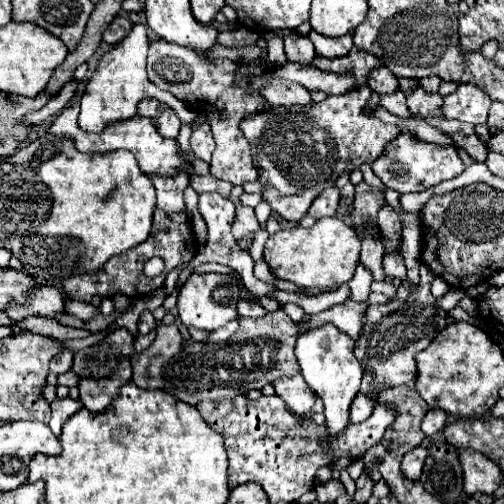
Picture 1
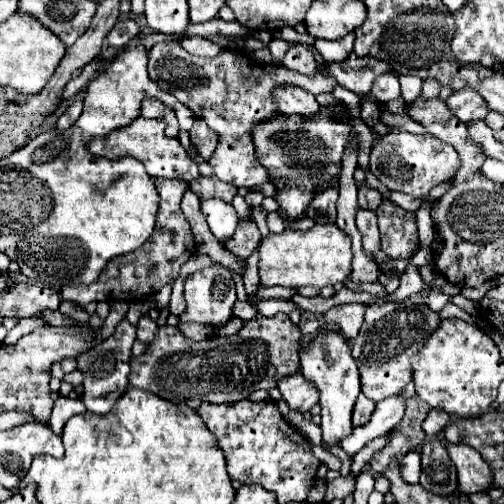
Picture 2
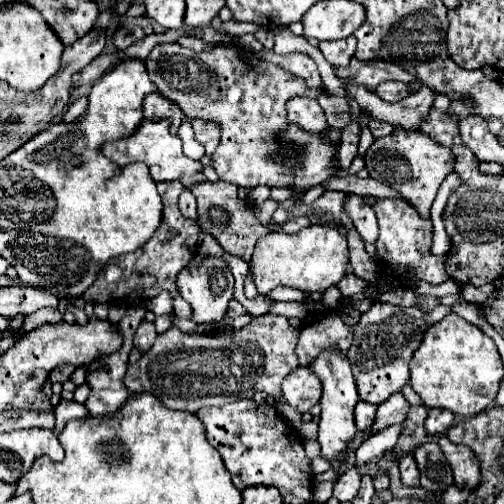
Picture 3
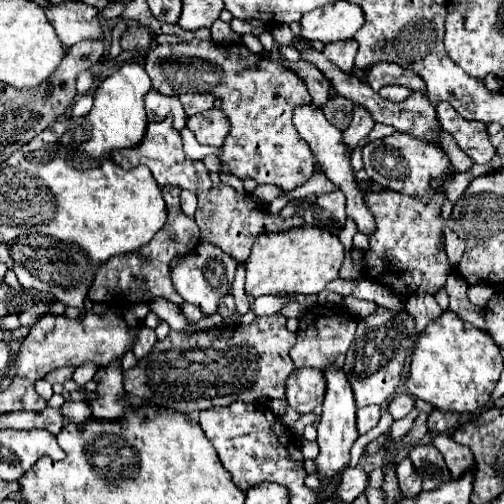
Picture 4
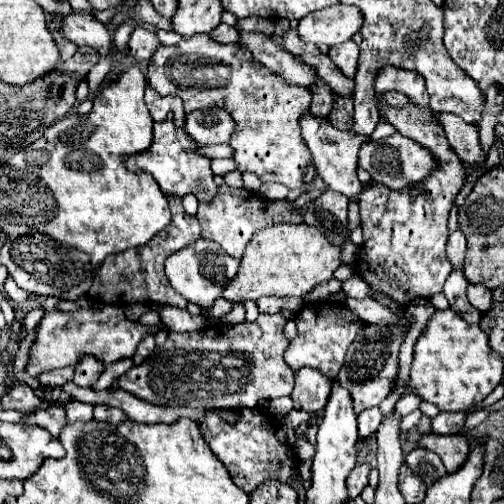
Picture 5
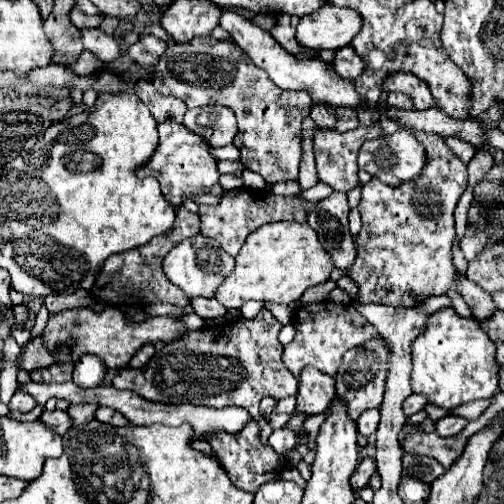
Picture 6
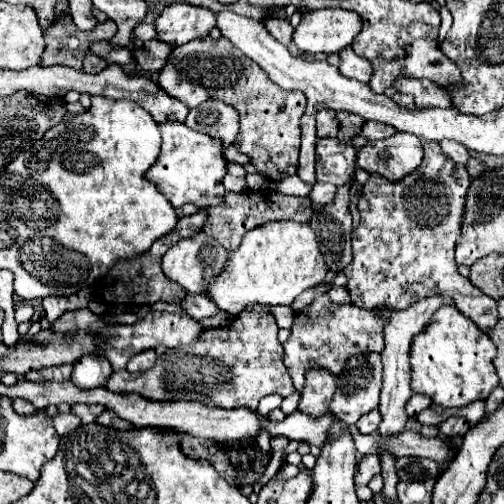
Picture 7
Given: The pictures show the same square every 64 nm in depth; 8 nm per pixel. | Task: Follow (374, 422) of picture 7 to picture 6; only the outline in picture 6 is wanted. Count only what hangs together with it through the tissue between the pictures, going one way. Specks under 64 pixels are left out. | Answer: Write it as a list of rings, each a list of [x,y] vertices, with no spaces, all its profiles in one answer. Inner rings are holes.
[[[372,408],[372,410],[364,412],[364,414],[360,416],[360,420],[356,420],[358,432],[360,432],[362,436],[370,436],[370,434],[376,432],[376,424],[378,424],[378,422],[380,422],[380,410],[378,410],[378,408]]]

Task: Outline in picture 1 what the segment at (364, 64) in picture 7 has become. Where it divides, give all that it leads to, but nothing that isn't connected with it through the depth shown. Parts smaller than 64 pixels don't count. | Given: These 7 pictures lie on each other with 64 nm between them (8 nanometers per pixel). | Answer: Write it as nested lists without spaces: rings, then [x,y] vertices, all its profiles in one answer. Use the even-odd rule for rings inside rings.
[[[310,30],[310,40],[316,48],[316,54],[320,56],[326,56],[326,58],[338,58],[338,56],[344,56],[350,52],[352,48],[352,32],[340,36],[340,38],[328,38],[328,36],[322,36],[318,34],[316,30]]]

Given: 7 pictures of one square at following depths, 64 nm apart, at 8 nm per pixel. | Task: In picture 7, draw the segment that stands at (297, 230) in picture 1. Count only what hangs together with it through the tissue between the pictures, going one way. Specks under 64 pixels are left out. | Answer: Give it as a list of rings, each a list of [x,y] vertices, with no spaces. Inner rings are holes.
[[[268,222],[260,228],[254,228],[252,232],[244,234],[244,240],[236,252],[228,254],[228,268],[222,272],[212,284],[208,284],[208,292],[204,292],[208,298],[212,298],[220,310],[238,316],[244,306],[248,304],[284,304],[290,306],[294,298],[304,292],[306,288],[312,288],[320,284],[328,274],[328,264],[318,248],[316,234],[308,224],[298,222]]]

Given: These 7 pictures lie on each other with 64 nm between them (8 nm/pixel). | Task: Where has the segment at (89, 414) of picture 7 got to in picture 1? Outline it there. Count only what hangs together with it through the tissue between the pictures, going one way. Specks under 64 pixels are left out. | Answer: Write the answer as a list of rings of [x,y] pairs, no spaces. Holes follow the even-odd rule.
[[[64,398],[64,400],[54,400],[50,404],[52,408],[52,418],[50,418],[50,428],[56,436],[60,436],[60,430],[62,430],[62,424],[72,416],[76,414],[82,404],[78,400],[72,400],[72,398]]]

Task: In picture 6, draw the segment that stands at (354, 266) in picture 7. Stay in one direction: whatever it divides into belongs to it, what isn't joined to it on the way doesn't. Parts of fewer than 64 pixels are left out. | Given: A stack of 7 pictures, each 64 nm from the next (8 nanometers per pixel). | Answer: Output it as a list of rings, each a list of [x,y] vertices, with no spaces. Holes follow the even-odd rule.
[[[412,128],[406,130],[416,134],[418,142],[426,148],[428,164],[418,180],[404,182],[396,188],[376,180],[362,186],[362,200],[358,206],[362,230],[356,236],[358,256],[348,268],[348,276],[360,286],[358,300],[410,308],[428,296],[446,294],[448,288],[456,288],[472,308],[474,318],[486,320],[496,310],[492,296],[466,278],[456,280],[458,272],[452,264],[452,242],[456,236],[454,208],[468,184],[466,166],[456,160],[442,136]]]

